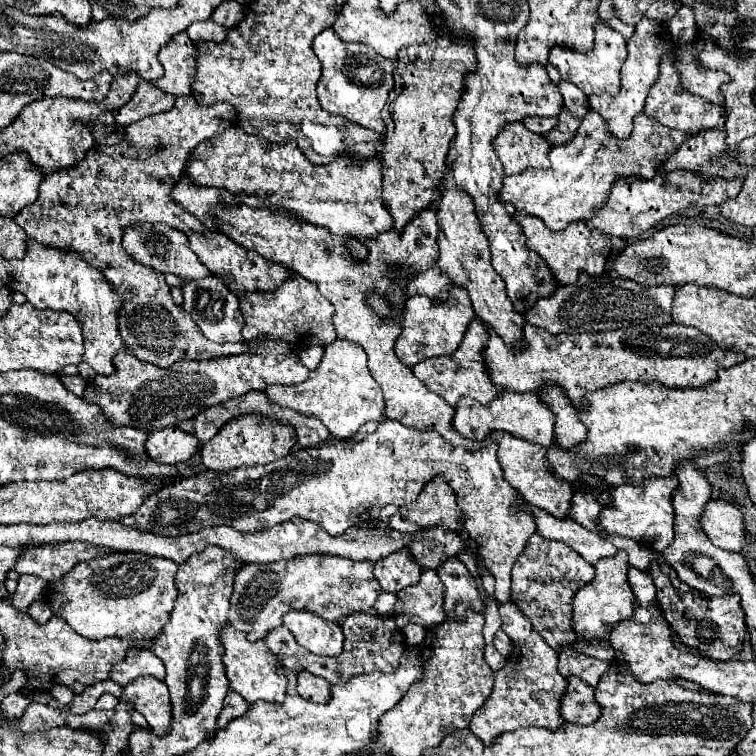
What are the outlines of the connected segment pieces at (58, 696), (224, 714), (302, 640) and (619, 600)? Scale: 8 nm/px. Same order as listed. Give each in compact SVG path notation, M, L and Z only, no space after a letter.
M53 686L49 693L60 704L69 704L74 697L72 689L66 688L66 686Z
M228 692L224 698L224 708L218 716L218 728L224 728L232 718L238 718L240 714L244 714L248 710L246 702L242 700L242 696L238 696L238 692Z
M290 610L282 622L294 634L296 642L308 652L320 656L342 654L344 634L338 624L326 622L318 614L306 610Z
M618 550L616 556L598 560L596 578L582 586L574 596L574 630L580 632L586 640L608 640L612 628L620 620L628 620L634 614L634 592L630 592L630 584L626 580L626 572L630 570L626 550Z

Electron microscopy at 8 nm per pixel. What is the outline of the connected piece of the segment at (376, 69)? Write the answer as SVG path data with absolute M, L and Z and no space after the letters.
M332 28L322 30L314 38L312 46L314 46L314 52L316 52L318 60L322 62L322 76L318 80L318 100L320 100L322 108L332 112L332 114L340 114L346 120L350 120L354 124L360 124L364 128L370 128L370 130L376 130L376 132L384 132L384 122L382 122L380 112L382 112L382 108L384 108L384 104L388 100L388 92L394 86L394 78L392 78L394 66L392 66L392 62L382 58L378 52L374 52L374 48L370 48L366 44L356 44L356 42L340 40L334 34Z

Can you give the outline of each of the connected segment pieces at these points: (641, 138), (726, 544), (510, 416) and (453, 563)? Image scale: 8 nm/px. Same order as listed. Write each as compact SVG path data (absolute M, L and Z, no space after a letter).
M588 110L574 138L566 144L552 146L552 166L548 170L526 168L522 174L506 176L500 198L502 202L512 202L516 210L542 218L548 228L562 230L574 220L588 220L590 216L594 216L594 212L606 202L606 196L610 194L618 178L630 178L634 174L640 174L642 178L654 178L658 172L658 164L662 164L662 156L678 148L678 144L682 144L686 136L694 134L666 128L656 120L646 120L646 114L640 112L634 118L632 134L620 140L610 134L610 130L606 128L606 120L602 120L598 112Z
M710 500L702 512L702 530L708 540L722 548L740 552L744 546L744 520L738 508L724 500Z
M502 392L498 394L490 404L478 404L474 400L458 400L456 414L454 414L454 428L472 440L482 440L492 430L504 430L510 432L516 438L550 446L554 440L554 412L546 402L542 402L542 396L538 392Z
M450 558L436 568L444 584L444 612L452 620L462 620L466 612L486 612L486 598L482 596L476 578L458 560Z

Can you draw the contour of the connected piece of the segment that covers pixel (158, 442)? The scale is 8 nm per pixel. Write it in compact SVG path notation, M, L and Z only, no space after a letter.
M174 428L152 432L146 442L146 452L158 464L178 464L190 460L200 450L198 436Z

